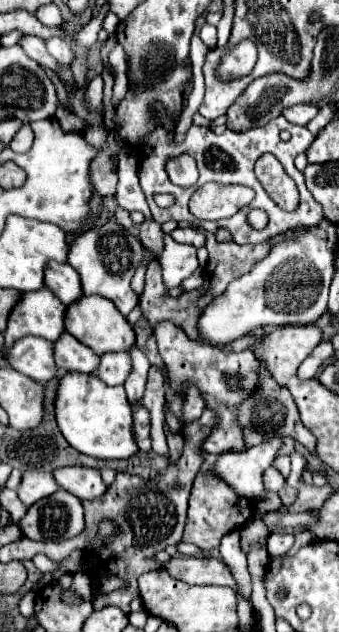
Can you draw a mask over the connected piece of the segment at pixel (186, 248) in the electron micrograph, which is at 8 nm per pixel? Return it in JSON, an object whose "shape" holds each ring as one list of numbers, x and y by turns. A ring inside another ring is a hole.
{"shape":[[169,233,163,235,163,251,157,261,163,269,163,283,167,287,179,287,179,283,199,267,195,249,191,245,175,243]]}

